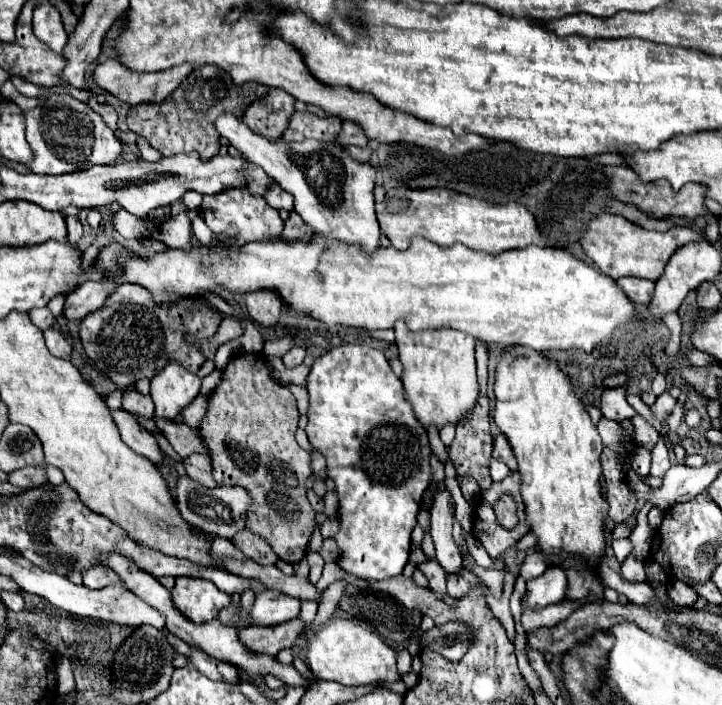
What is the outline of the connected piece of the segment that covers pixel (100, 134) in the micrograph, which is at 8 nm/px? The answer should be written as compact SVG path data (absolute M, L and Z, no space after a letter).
M42 88L46 104L26 112L26 140L34 158L26 168L34 174L66 174L90 168L96 164L116 164L122 156L122 144L104 120L84 102L70 94L58 94L50 88Z

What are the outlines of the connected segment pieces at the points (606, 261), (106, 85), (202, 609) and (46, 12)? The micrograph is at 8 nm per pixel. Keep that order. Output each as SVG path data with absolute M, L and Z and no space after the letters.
M602 212L588 222L586 230L582 232L580 246L586 252L586 256L594 262L594 266L602 274L606 274L614 280L618 280L622 276L658 280L660 274L664 272L666 262L670 260L670 256L674 254L676 248L701 239L702 236L698 232L694 232L686 226L678 226L678 228L672 228L668 232L652 232L652 230L644 230L644 228L628 222L622 216Z
M116 58L112 60L106 60L102 64L96 66L94 70L94 82L110 92L112 96L116 96L118 100L130 104L130 106L136 106L136 104L156 104L156 102L162 102L166 96L170 96L178 84L190 74L192 66L190 64L182 64L178 68L170 68L170 70L164 70L164 72L154 72L154 74L148 74L148 72L128 72Z
M180 576L172 590L172 600L178 612L182 612L194 624L214 620L218 612L230 606L230 596L218 590L210 580Z
M40 4L34 10L34 36L42 40L52 52L62 52L68 40L60 12L52 4Z

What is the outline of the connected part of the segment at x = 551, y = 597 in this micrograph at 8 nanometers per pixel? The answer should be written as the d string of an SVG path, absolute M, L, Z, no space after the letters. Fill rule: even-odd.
M548 568L542 576L526 582L526 594L522 598L522 606L532 610L542 610L548 604L556 604L564 600L566 592L566 574L562 568Z

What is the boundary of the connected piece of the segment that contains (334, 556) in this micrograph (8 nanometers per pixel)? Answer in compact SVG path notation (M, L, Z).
M324 540L322 548L320 548L320 556L322 556L326 562L338 562L338 548L336 548L334 540Z

